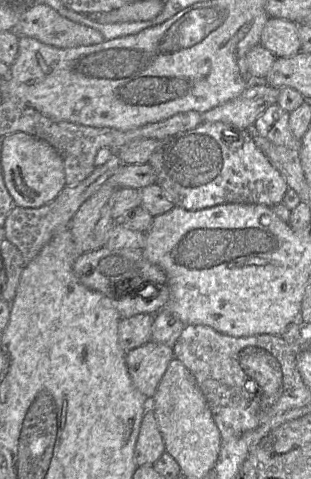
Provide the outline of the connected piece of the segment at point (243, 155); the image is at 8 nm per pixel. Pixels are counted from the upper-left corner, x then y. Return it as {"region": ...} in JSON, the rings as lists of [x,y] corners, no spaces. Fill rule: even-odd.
{"region":[[[202,122],[189,129],[158,141],[147,162],[156,174],[159,185],[176,207],[189,211],[206,209],[220,204],[246,203],[273,207],[282,202],[288,190],[284,178],[255,145],[246,129],[223,122]]]}

